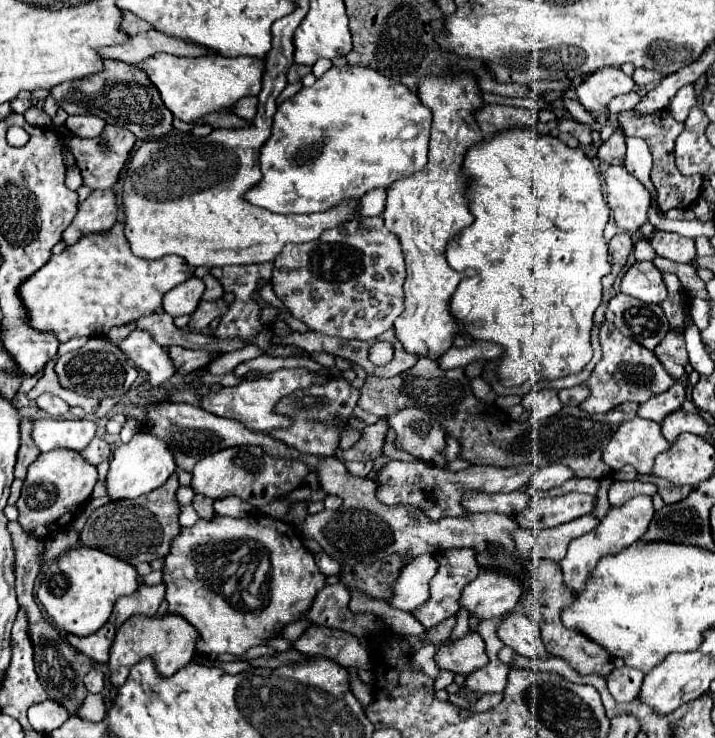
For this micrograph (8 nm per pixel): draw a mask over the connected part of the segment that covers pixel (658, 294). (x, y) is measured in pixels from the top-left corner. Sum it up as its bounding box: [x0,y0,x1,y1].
[620,261,668,303]

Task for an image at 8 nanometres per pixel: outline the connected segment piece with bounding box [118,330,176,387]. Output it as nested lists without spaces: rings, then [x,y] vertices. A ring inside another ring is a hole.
[[[132,331],[118,347],[136,363],[136,367],[148,373],[152,387],[160,387],[176,375],[176,367],[168,355],[168,349],[158,345],[146,331]]]

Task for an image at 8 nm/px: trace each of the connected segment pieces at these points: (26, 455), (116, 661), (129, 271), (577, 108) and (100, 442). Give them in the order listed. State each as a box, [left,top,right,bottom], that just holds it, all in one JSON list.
[[16,419,40,479],[108,613,200,687],[20,223,194,343],[562,93,598,125],[80,437,110,465]]

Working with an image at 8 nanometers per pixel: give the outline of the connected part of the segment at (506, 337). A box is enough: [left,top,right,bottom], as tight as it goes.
[448,127,610,387]

